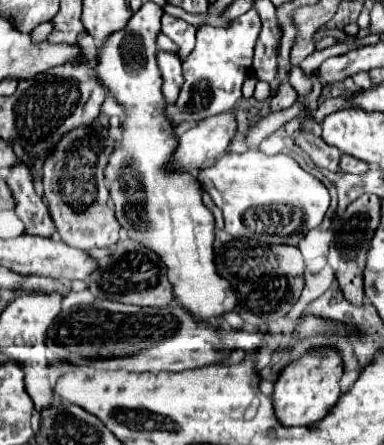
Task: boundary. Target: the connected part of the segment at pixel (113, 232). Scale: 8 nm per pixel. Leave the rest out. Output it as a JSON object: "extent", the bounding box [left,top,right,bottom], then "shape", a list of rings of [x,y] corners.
{"extent":[42,122,120,248],"shape":[[[92,122],[88,126],[78,126],[68,130],[52,154],[42,166],[44,198],[48,202],[50,216],[56,224],[60,238],[74,248],[108,248],[118,242],[120,224],[116,222],[114,210],[108,206],[110,192],[104,184],[104,168],[114,150],[114,138],[110,138],[108,128]]]}

